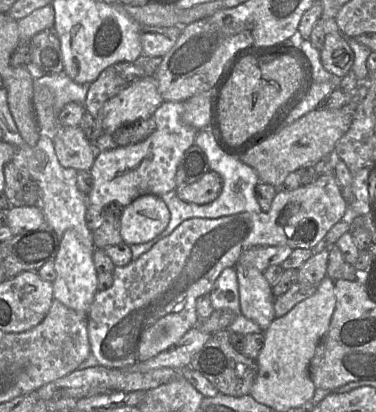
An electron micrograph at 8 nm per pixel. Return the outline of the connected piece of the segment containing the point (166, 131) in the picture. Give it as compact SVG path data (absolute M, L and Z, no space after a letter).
M164 101L153 114L156 129L145 140L128 145L118 146L109 151L96 153L96 158L90 169L93 186L86 196L89 206L103 208L109 203L119 203L123 207L129 205L136 198L143 195L162 196L176 189L176 170L184 152L194 144L198 130L182 121L183 102Z

